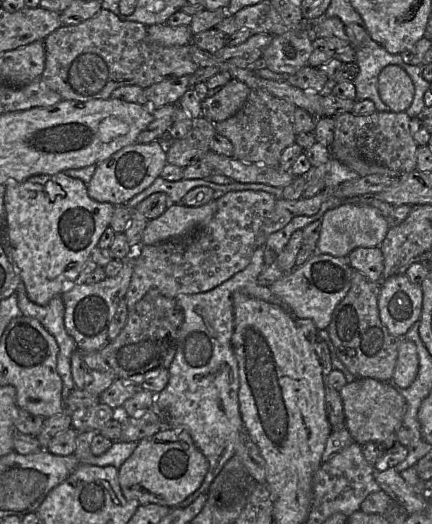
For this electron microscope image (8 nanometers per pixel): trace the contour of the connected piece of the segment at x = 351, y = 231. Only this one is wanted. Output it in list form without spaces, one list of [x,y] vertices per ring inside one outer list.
[[[344,204],[328,210],[321,219],[316,253],[347,258],[356,248],[378,247],[390,229],[379,210],[370,205]]]

